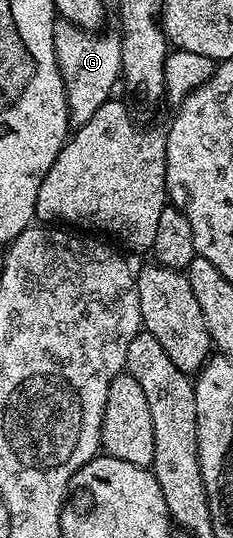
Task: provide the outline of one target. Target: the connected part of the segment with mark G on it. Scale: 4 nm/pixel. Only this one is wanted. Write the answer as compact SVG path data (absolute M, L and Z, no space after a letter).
M58 20L53 27L53 38L55 39L55 59L61 72L61 78L65 81L67 91L67 103L69 104L69 119L74 126L87 123L99 107L103 107L105 101L114 96L113 88L119 85L121 75L121 38L116 32L90 31L80 29L78 25L72 25L69 21Z

